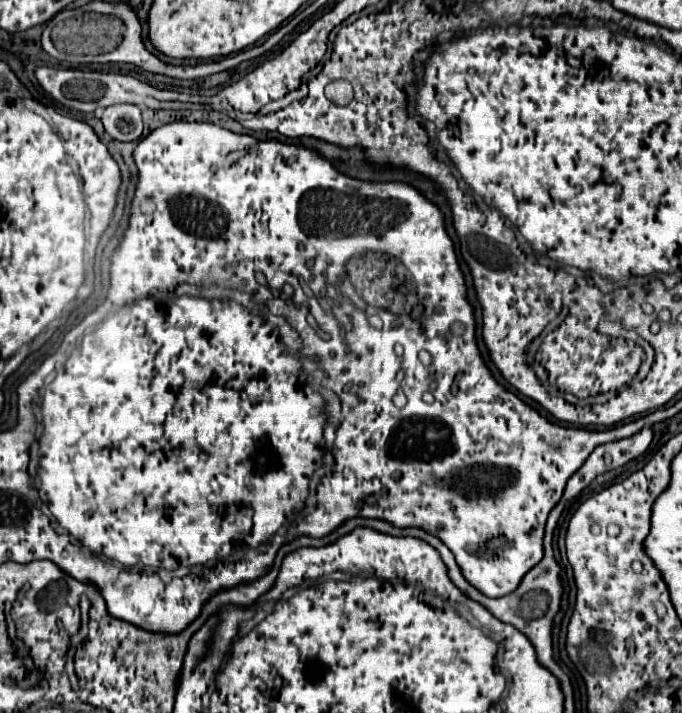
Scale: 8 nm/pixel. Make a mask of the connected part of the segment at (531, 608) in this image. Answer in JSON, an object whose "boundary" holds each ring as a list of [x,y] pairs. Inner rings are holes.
{"boundary":[[[406,527],[406,529],[402,529],[400,535],[422,537],[422,539],[428,539],[428,543],[432,547],[438,547],[438,551],[442,555],[442,561],[446,563],[446,567],[450,567],[450,577],[454,579],[454,585],[458,585],[462,591],[466,591],[466,595],[470,595],[470,599],[480,601],[484,607],[488,607],[492,611],[492,615],[496,615],[500,621],[510,623],[516,629],[520,629],[524,635],[528,635],[528,639],[534,643],[534,647],[538,651],[540,663],[544,663],[546,667],[550,667],[558,679],[568,679],[568,675],[554,661],[554,651],[552,651],[552,625],[554,625],[556,613],[560,611],[560,601],[562,601],[562,593],[564,593],[562,581],[560,581],[560,565],[554,559],[554,551],[546,551],[544,559],[524,575],[522,583],[518,585],[518,589],[514,593],[508,593],[508,595],[498,597],[498,599],[490,599],[484,593],[480,593],[474,585],[466,583],[466,579],[462,577],[462,571],[460,571],[460,567],[458,567],[458,563],[456,563],[456,559],[452,555],[452,551],[436,535],[424,531],[424,529],[418,529],[418,527]]]}

